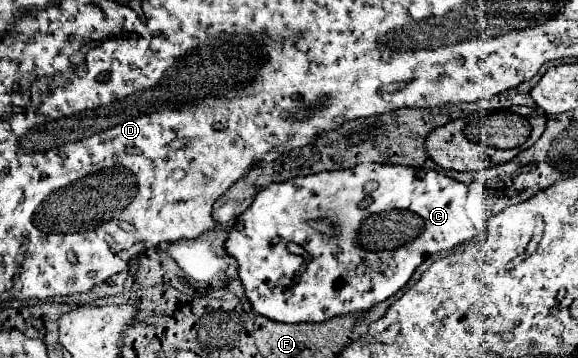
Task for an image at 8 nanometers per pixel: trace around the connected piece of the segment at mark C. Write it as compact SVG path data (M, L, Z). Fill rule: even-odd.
M357 164L353 168L347 170L335 170L335 172L319 172L319 174L311 174L311 176L297 176L291 178L287 182L277 182L277 184L269 184L267 188L259 190L253 204L243 212L241 216L241 230L233 228L229 232L229 238L225 242L225 252L229 256L233 256L237 260L239 266L239 278L243 282L245 294L253 306L255 312L259 312L265 318L271 318L275 322L323 322L327 318L339 316L339 314L353 314L353 312L361 312L361 310L369 310L375 304L387 300L389 296L393 296L397 290L401 290L409 278L413 276L415 268L433 252L441 252L441 250L451 250L461 242L467 242L469 238L475 236L475 228L471 224L471 220L465 216L465 198L467 198L467 186L441 174L435 170L425 170L425 168L411 168L411 166L393 166L393 164ZM313 220L327 220L327 224L331 224L335 228L333 236L327 236L323 232L319 232L317 228L309 226Z

